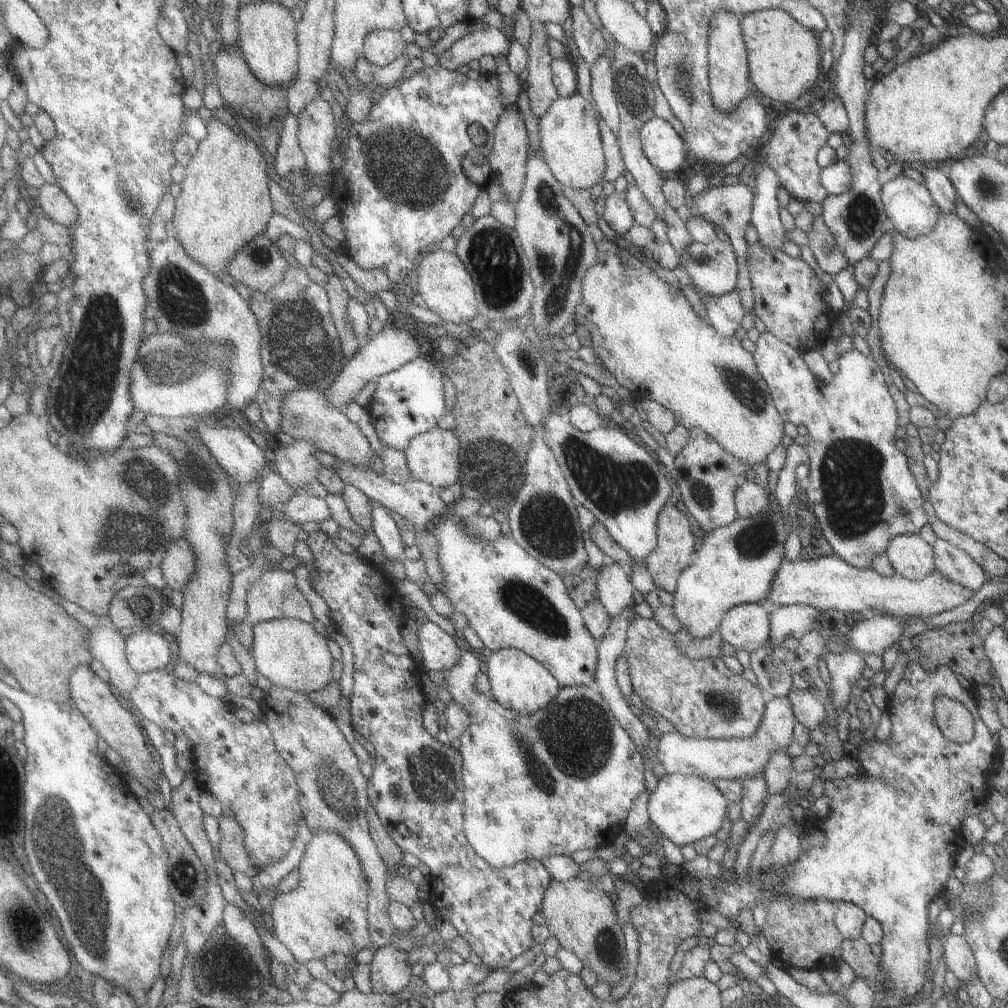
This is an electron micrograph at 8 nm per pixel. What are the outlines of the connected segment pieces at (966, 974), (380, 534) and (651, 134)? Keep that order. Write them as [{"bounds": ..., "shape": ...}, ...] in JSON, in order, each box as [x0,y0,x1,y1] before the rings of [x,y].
[{"bounds":[942,935,976,983],"shape":[[[945,935],[942,940],[942,950],[945,969],[952,972],[960,983],[975,980],[976,970],[973,956],[961,935]]]},{"bounds":[372,504,406,561],"shape":[[[374,504],[372,532],[377,536],[387,561],[405,560],[403,551],[406,547],[401,539],[401,528],[395,520],[395,515],[383,505]]]},{"bounds":[639,115,687,176],"shape":[[[655,115],[639,128],[641,153],[659,174],[678,176],[687,164],[685,144],[675,130]]]}]

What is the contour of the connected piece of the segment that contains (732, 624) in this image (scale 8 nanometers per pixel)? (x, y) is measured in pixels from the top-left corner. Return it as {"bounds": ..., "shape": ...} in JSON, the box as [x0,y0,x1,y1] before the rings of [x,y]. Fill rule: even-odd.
{"bounds":[716,602,769,653],"shape":[[[759,602],[739,604],[725,612],[716,630],[722,642],[749,653],[767,644],[769,614]]]}

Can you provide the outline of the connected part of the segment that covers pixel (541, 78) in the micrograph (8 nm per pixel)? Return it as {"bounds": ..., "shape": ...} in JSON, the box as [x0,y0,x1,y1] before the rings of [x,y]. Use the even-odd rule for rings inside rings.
{"bounds":[525,20,558,120],"shape":[[[539,20],[531,23],[531,36],[529,36],[529,48],[527,48],[527,89],[525,94],[529,100],[530,112],[538,120],[547,111],[551,102],[558,97],[553,87],[550,74],[552,58],[549,56],[545,40],[548,35]]]}

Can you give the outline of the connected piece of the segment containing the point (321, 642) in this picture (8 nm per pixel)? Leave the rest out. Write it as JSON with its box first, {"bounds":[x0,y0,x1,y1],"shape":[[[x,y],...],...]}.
{"bounds":[252,617,336,694],"shape":[[[287,617],[254,625],[252,655],[256,671],[279,685],[305,694],[324,690],[332,681],[336,660],[329,652],[329,639],[319,634],[311,623]]]}

